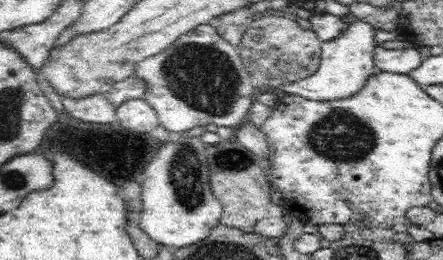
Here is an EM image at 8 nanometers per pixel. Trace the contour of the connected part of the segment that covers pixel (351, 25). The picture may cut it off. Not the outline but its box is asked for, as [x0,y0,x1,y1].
[278,18,378,102]

